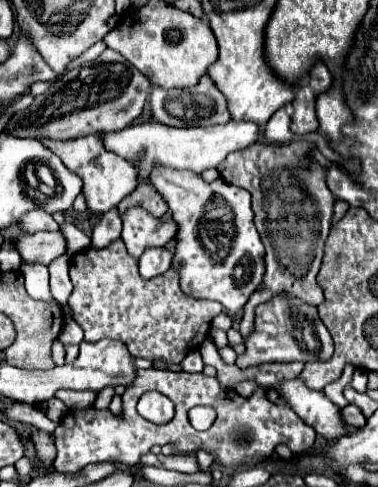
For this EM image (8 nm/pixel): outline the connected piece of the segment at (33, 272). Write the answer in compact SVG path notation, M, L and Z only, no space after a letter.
M23 263L21 265L21 273L25 277L25 287L27 287L27 293L33 297L33 299L41 299L41 301L47 301L59 306L64 313L63 307L52 297L49 288L49 271L45 265L39 265L39 263Z

